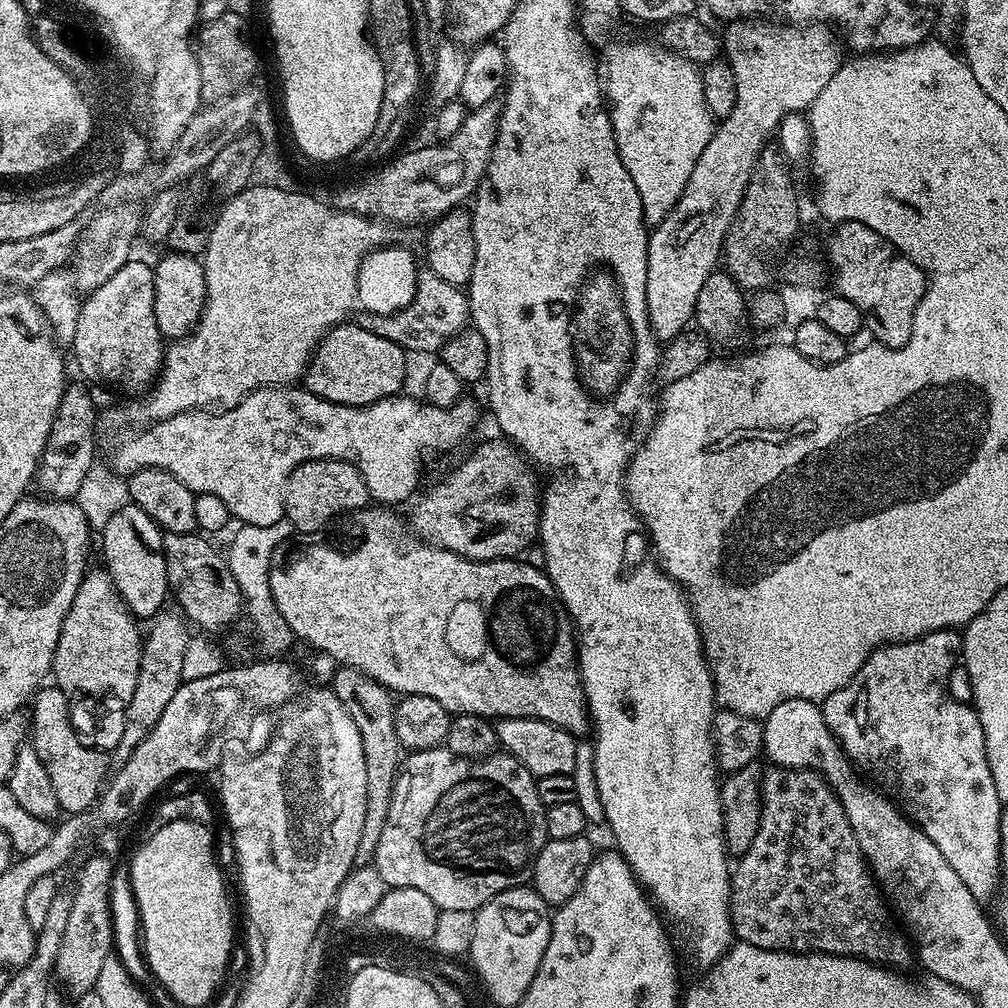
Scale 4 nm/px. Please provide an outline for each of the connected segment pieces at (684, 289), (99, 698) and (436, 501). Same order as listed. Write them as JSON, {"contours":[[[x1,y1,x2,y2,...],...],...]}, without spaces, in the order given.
{"contours":[[[752,18,737,20,725,28,728,29,725,30,724,36,722,32,722,48,725,53,728,51,726,59,732,65,732,72,736,76,734,110,730,110,730,114,719,121,710,142,704,147,694,166,694,174,690,174,690,182,686,182,686,190,682,190,670,214,666,214,666,218,662,218,662,222,648,233,646,310,648,325,652,327,652,333,660,342,667,342,672,337,680,335,693,323,698,294,706,278,717,271,721,263,728,227,740,208,752,167,760,157,761,150,766,147,764,136,771,137,788,112,803,113,811,108,814,98,822,94,826,82,834,78,842,63,841,45,836,45,828,32,789,30,772,22,757,22]],[[97,566,96,569,85,571,82,582,78,586,78,594,74,594,74,602,70,602,70,610,66,614,66,618,62,622,62,630,58,634,58,646,54,650,54,658,52,659,51,675,54,677,55,687,67,690,70,693,73,701,81,700,84,703,84,708,88,712,96,712,96,716,91,716,90,713,84,712,81,716,75,717,74,723,76,731,92,748,98,748,101,752,111,753,113,748,118,746,118,742,122,742,122,730,126,730,126,706,130,706,130,698,134,694,134,686,138,682,138,666,140,665,140,649,142,647,142,628,138,625,137,617,129,612,124,604,124,599,120,596,120,592,116,589,116,583,113,582,111,574,103,567]],[[499,438,500,440,488,440,485,444,480,444,452,473,449,474,445,480,440,480,420,501,417,499,411,505,412,508,412,528,410,524,410,532,412,532,417,541,423,542,433,548,444,548,447,552,453,552,459,556,467,556,469,560,502,560,505,558,516,558,521,555,520,551,527,546,528,543,535,541,538,536,538,529,540,527,540,501,542,499,541,485,536,485,537,473,526,463,525,457,522,455,519,448,515,444,509,442,507,439]]]}

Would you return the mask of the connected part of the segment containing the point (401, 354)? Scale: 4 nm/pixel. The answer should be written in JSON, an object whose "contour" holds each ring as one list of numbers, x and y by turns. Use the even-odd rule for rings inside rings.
{"contour":[[345,322,331,328,320,341,316,351,312,353,312,360,308,363,302,377,302,384,309,392,313,392,318,398,329,400,335,404,345,404,361,408,367,404,378,402,382,398,390,398,401,391,404,384,404,375,408,372,406,353,394,342,386,338,378,338,370,330,366,330,359,322]]}

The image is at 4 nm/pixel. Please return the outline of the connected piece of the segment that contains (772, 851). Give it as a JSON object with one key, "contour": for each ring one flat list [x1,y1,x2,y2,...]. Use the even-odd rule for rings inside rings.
{"contour":[[810,768,769,769,760,777,762,812,758,834,754,834,750,850,735,861,730,876,732,892,728,895,728,909,735,939,762,950,855,956,857,960,904,970,914,960,913,949,905,933,896,929,897,921,886,903,885,893,858,846,858,838,836,791,819,771]]}

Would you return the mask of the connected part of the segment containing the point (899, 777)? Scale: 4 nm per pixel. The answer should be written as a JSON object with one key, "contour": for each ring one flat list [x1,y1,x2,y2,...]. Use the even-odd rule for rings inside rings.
{"contour":[[945,630,942,632,927,632,925,636,919,636,917,640,901,640,884,645,883,648,876,649,869,656,868,661,858,670,855,680,851,680,844,688,834,690,822,702,826,726,836,736,836,741,840,743,840,748,844,751,848,759,861,773,869,772,875,783,895,803,901,812,942,850,942,858,954,866,954,874,966,882,966,890,974,894,978,902,985,902,997,895,1000,886,1000,814,1002,811,1002,801,998,790,994,786,994,778,990,774,990,762,986,758,986,738,982,734,982,722,976,717,975,707,958,702,947,689,947,679,950,678,950,670,957,667,958,653,962,648,962,636,959,631]]}

